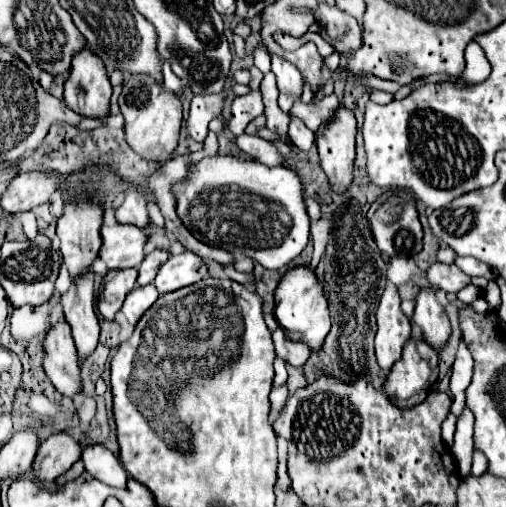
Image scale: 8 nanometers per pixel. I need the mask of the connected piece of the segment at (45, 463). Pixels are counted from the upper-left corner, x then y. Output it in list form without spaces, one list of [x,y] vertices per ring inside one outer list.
[[[64,431],[50,435],[46,441],[40,443],[40,449],[34,461],[36,479],[42,483],[56,481],[56,477],[64,475],[80,459],[80,453],[82,453],[82,447],[72,435]]]

